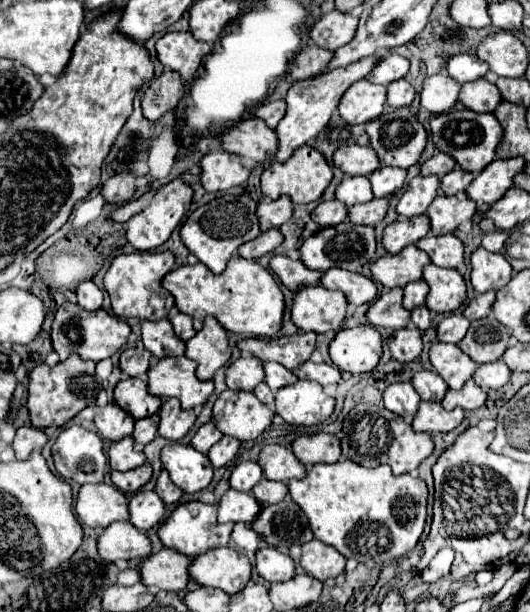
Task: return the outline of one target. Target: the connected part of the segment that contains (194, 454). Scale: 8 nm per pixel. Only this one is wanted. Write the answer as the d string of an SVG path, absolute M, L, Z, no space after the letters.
M170 443L162 449L160 461L170 473L174 485L186 493L202 491L212 481L212 465L208 457L192 445Z

